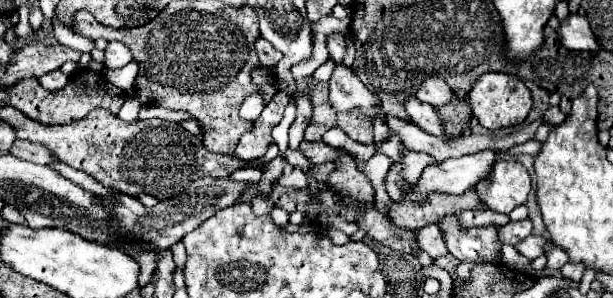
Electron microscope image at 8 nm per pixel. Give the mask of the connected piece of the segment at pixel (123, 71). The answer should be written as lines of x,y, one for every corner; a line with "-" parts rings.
132,60
128,66
120,68
120,70
104,70
104,76
108,82
112,82
114,86
122,88
122,90
132,90
134,88
134,78
138,72
138,64

